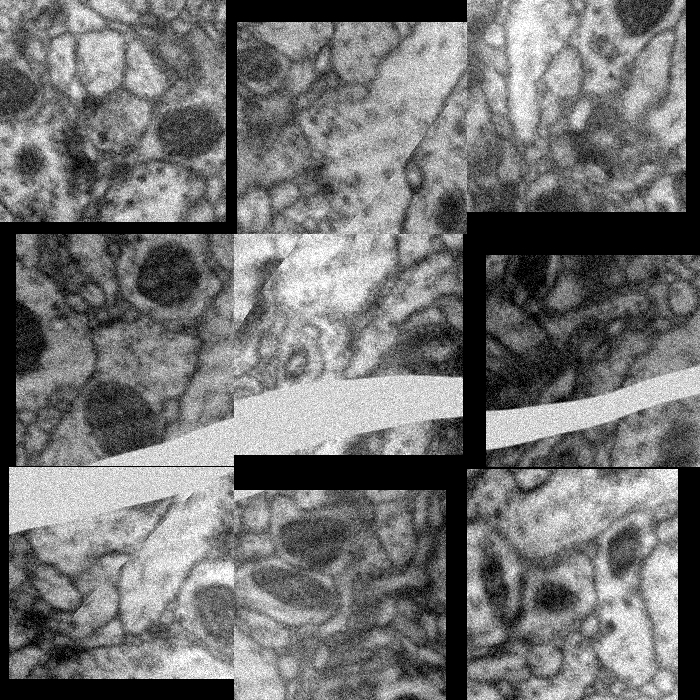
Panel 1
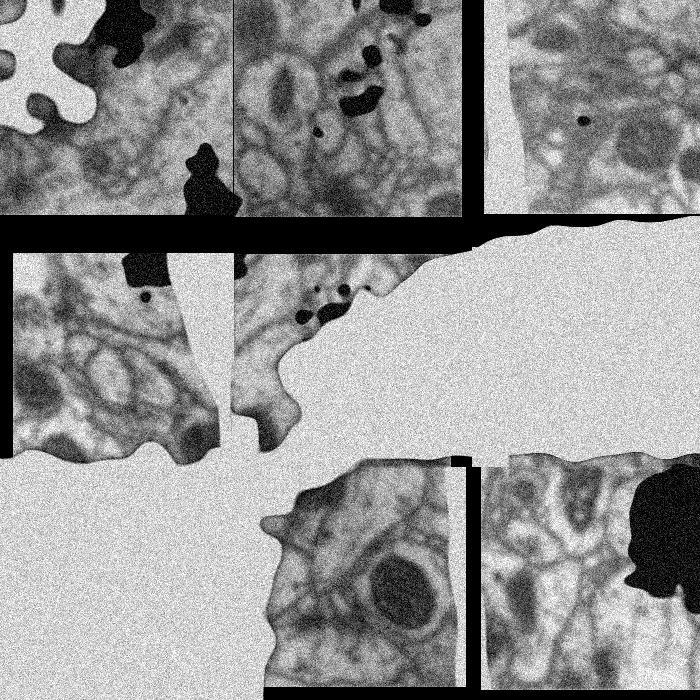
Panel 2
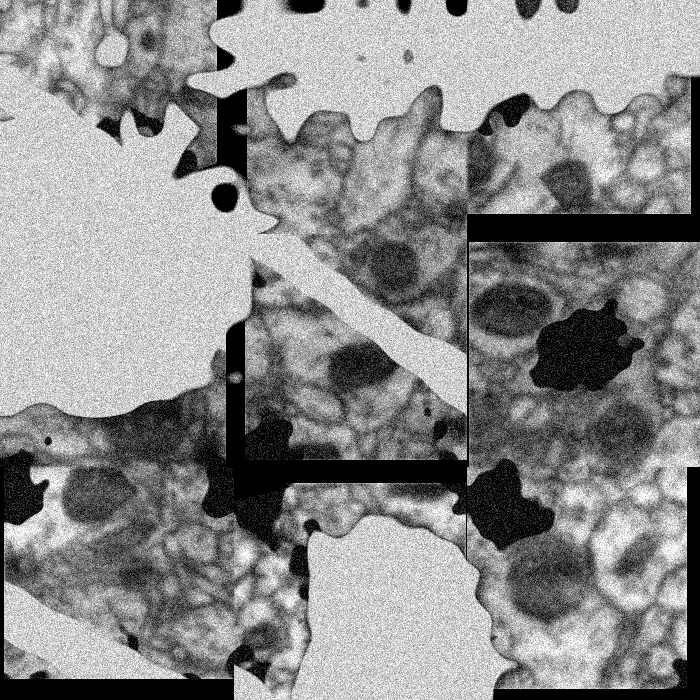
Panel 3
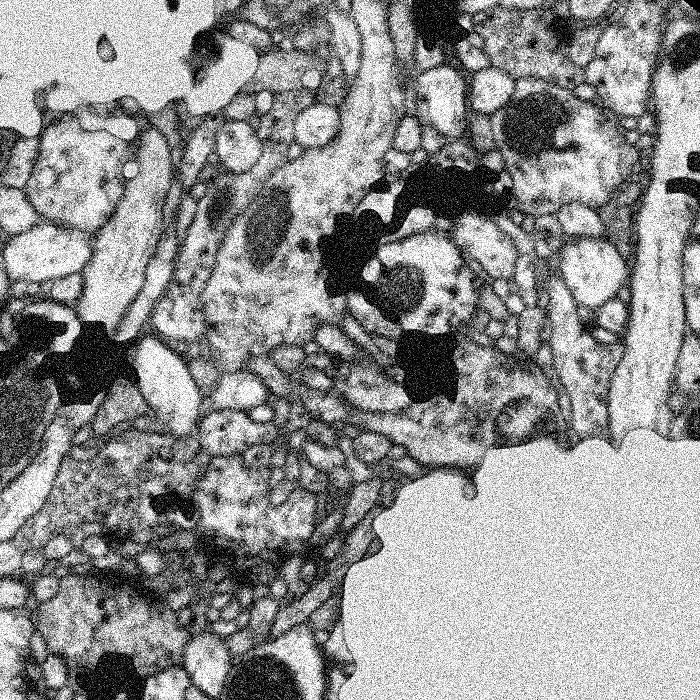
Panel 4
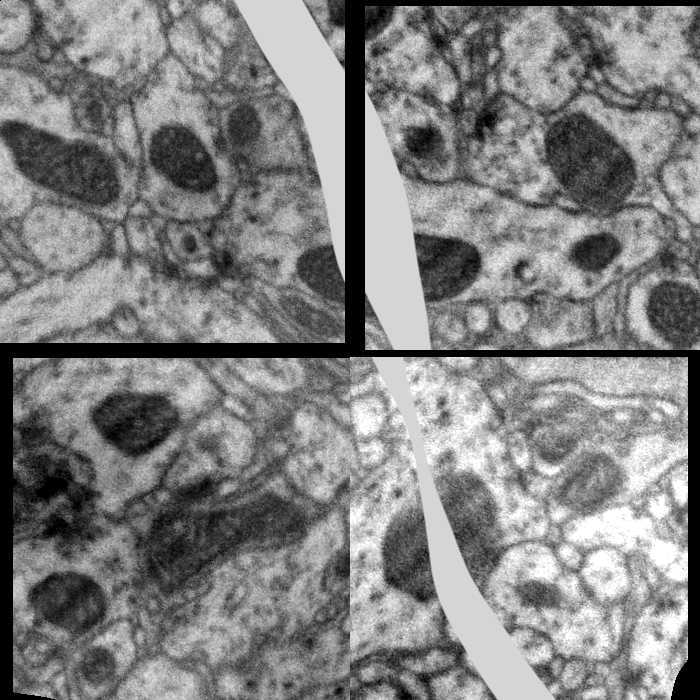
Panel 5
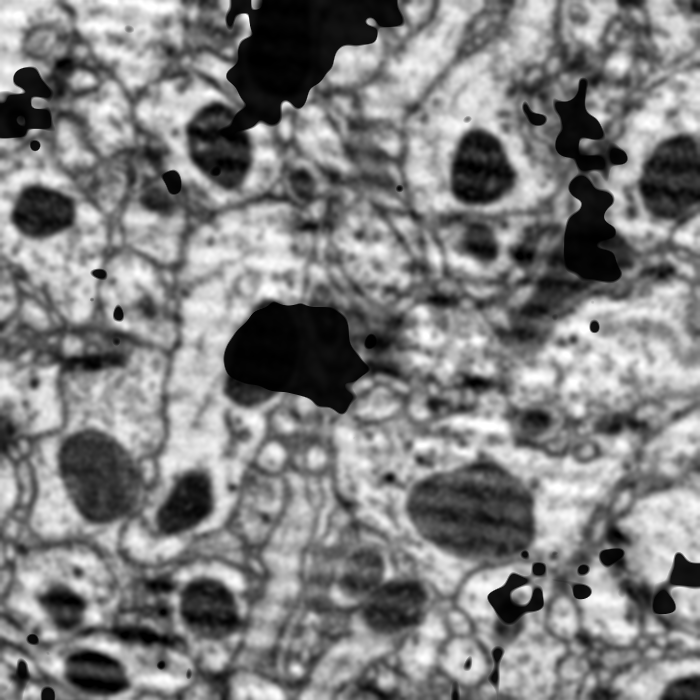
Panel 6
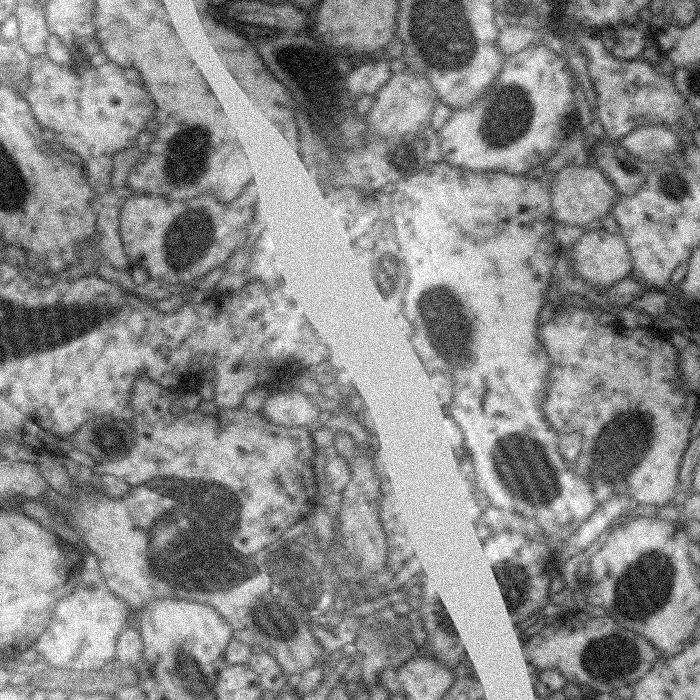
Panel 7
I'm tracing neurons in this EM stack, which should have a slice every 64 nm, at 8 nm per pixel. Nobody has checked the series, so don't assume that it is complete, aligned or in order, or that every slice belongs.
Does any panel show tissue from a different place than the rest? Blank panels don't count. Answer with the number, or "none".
4

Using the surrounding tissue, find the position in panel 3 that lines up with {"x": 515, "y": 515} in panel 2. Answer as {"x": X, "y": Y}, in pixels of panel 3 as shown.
{"x": 287, "y": 399}

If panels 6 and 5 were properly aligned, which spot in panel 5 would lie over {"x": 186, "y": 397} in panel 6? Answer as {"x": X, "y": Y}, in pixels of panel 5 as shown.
{"x": 491, "y": 211}

